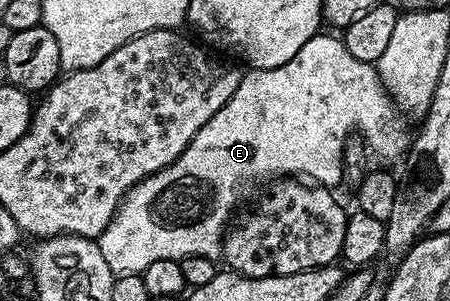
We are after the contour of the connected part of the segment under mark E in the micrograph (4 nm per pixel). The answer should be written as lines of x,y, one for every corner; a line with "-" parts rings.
324,36
311,37
306,47
302,47
298,55
282,67
245,72
238,83
238,91
234,91
222,111
215,113
200,128
198,135
190,139
186,151
182,151
174,163
150,175
145,181
139,181
127,193
116,208
112,222
98,238
102,255
113,274
142,275
146,267
158,259
180,262
190,255
219,258
224,235
230,225
228,216
235,211
236,205
257,192
256,185
263,186
273,179
296,179
301,175
309,182
325,187
338,183
342,175
343,144
353,130
364,137
367,148
375,156
377,153
380,157
403,158
407,154
410,144
409,118
384,90
375,64
354,59
339,36

